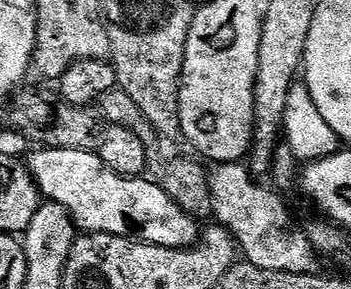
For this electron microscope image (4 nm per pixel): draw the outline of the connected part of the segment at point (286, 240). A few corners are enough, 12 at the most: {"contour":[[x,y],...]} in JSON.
{"contour":[[246,164],[210,166],[214,220],[242,260],[313,273],[317,250]]}

